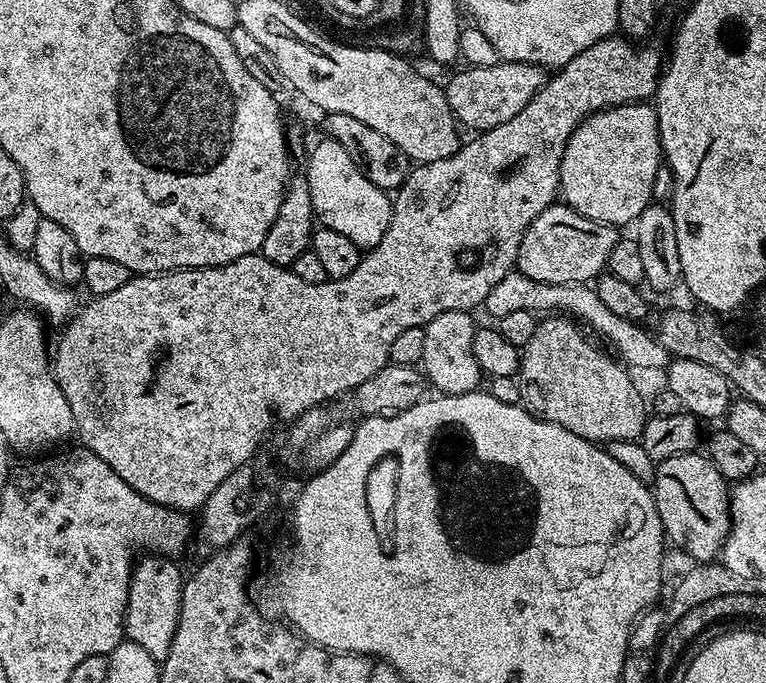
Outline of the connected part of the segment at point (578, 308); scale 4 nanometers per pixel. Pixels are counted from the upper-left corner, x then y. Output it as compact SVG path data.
M513 270L486 294L482 305L483 311L488 311L492 318L499 318L502 314L511 314L514 310L530 310L537 314L563 314L569 318L575 318L589 329L594 328L600 335L605 336L616 347L615 355L629 369L636 368L660 368L667 369L670 363L670 353L666 346L662 346L655 335L652 336L635 320L627 320L614 314L598 298L595 287L591 283L583 284L551 284L550 282L538 282L531 280L519 270Z

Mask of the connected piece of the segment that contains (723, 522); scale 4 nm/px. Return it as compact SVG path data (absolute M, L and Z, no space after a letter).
M699 451L678 454L655 465L656 509L664 527L665 537L672 540L692 562L712 562L721 555L724 539L732 529L730 484Z

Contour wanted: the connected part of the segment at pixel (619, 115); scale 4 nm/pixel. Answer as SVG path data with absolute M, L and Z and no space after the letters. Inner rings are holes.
M648 102L617 104L585 118L570 134L560 167L563 203L596 224L631 225L653 203L654 174L662 163L656 109Z

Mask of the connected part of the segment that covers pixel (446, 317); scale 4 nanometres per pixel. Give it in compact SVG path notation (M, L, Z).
M450 310L438 314L429 324L424 325L426 334L426 350L422 361L422 371L427 383L436 387L437 393L445 396L457 396L467 392L475 392L481 387L482 373L474 358L474 334L478 327L472 321L471 311L459 312Z

